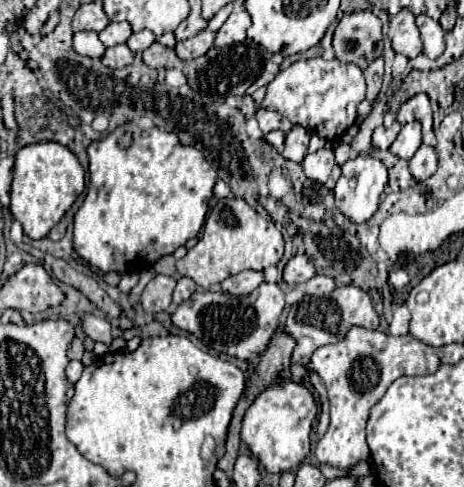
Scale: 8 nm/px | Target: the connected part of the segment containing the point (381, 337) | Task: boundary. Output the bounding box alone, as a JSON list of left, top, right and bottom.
[308,327,440,467]

